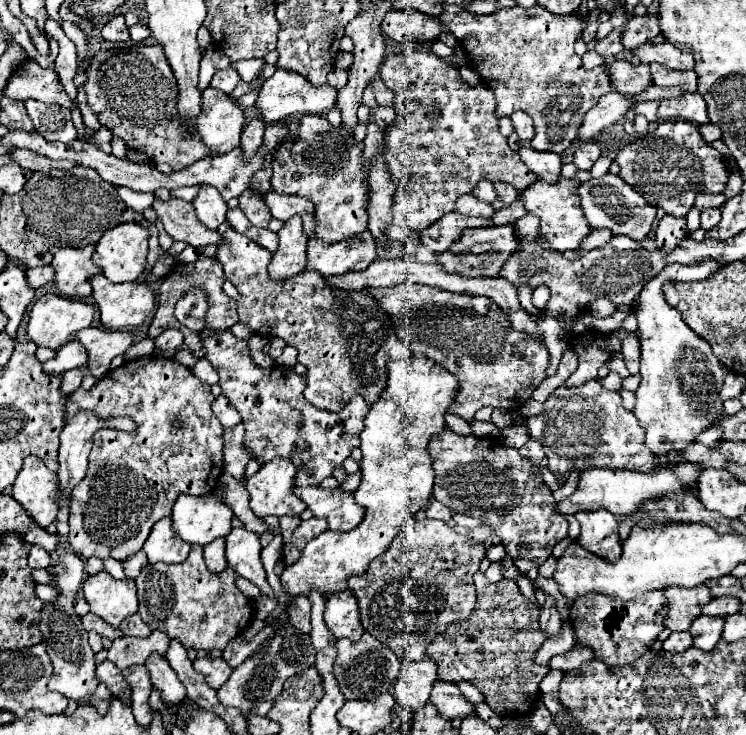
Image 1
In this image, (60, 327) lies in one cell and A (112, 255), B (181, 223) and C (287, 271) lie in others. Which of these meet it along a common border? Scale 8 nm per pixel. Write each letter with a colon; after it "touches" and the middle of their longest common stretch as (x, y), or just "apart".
A: apart
B: apart
C: apart

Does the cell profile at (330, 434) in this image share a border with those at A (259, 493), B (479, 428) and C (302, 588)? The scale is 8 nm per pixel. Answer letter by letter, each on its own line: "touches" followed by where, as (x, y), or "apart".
A: touches (287, 459)
B: apart
C: touches (363, 427)

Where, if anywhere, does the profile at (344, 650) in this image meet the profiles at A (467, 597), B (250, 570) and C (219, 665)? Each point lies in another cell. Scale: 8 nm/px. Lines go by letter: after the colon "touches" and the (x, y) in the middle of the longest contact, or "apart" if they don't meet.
A: touches (383, 644)
B: apart
C: apart

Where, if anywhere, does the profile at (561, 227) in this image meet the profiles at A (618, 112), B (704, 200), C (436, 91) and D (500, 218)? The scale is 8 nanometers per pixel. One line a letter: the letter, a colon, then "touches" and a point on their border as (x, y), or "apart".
A: apart
B: apart
C: touches (527, 186)
D: touches (522, 205)

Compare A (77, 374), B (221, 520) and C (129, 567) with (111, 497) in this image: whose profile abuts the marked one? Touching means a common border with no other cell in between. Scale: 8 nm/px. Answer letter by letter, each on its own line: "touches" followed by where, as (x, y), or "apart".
A: touches (73, 391)
B: touches (191, 495)
C: touches (131, 554)

